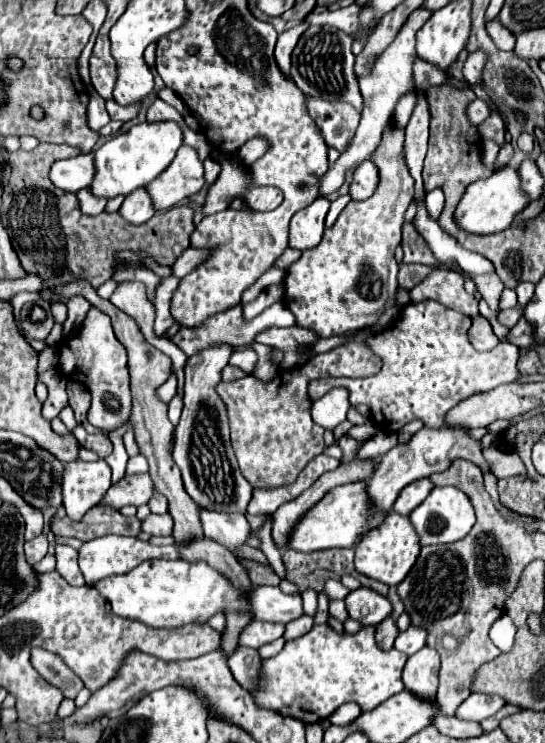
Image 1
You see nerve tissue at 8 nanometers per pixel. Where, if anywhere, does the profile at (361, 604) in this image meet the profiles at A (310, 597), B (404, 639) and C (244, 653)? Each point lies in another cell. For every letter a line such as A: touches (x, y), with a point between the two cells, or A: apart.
A: apart
B: apart
C: apart

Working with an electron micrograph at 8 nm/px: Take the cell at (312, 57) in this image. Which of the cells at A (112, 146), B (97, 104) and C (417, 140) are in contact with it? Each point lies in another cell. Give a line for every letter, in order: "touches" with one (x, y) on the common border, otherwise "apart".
A: apart
B: apart
C: apart

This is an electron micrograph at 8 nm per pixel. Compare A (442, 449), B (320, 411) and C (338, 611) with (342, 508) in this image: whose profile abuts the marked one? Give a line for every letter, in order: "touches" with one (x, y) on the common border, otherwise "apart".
A: touches (368, 501)
B: apart
C: apart

